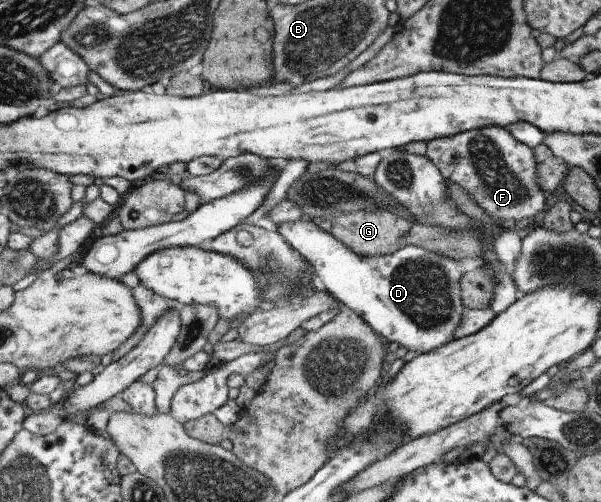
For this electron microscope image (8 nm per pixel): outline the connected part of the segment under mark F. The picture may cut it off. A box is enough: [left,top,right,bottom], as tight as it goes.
[425,127,551,228]

